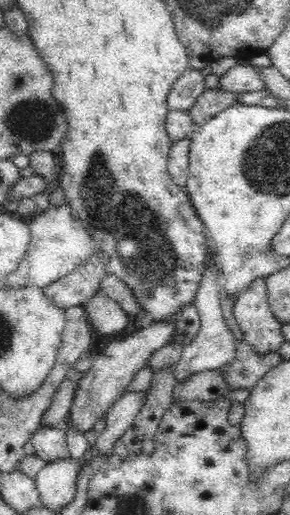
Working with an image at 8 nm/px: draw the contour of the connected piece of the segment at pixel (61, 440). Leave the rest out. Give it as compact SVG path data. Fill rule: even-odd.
M41 426L30 435L29 441L34 445L35 454L45 462L70 456L65 431L61 428Z

